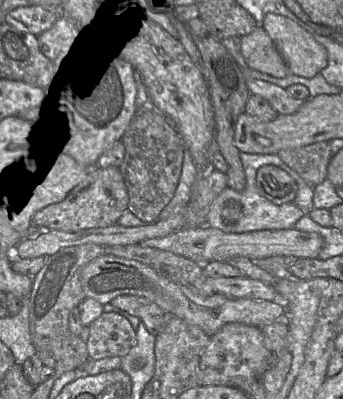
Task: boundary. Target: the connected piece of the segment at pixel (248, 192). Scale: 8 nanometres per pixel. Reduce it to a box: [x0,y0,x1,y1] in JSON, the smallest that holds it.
[206,152,313,233]

